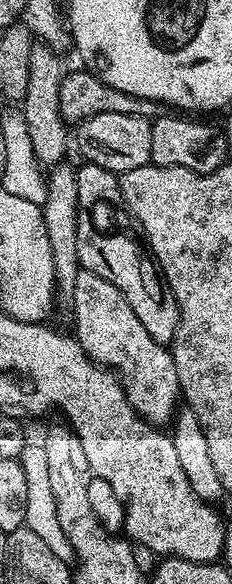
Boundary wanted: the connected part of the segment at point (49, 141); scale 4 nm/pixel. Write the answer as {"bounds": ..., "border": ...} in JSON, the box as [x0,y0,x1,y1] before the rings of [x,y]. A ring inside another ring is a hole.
{"bounds":[19,42,71,166],"border":[[[34,42],[31,46],[31,75],[27,78],[27,94],[20,101],[19,109],[26,118],[27,131],[31,136],[35,158],[41,166],[56,166],[66,159],[65,151],[71,148],[71,128],[61,113],[59,94],[67,68],[61,65],[62,57],[46,44]]]}

